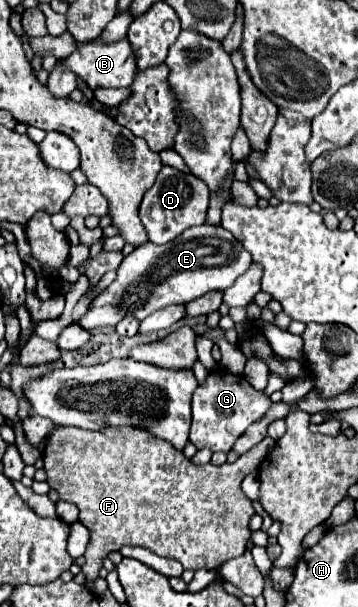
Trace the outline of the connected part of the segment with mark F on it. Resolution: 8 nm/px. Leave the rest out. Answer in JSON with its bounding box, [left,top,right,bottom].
[34,427,274,583]

